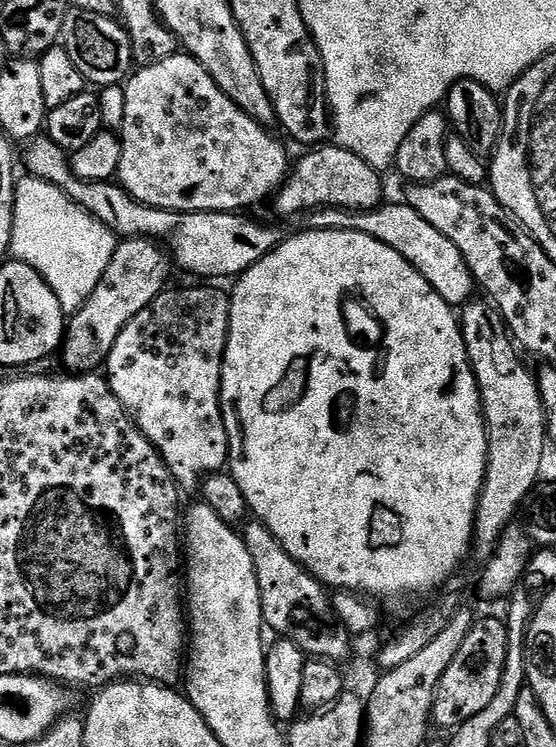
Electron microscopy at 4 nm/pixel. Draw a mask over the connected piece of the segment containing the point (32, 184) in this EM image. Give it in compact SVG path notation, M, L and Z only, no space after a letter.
M25 175L23 179L17 183L12 211L11 255L44 279L46 286L54 290L65 314L77 312L86 298L94 294L94 286L102 282L102 274L106 274L106 266L114 258L118 237L58 190L58 186L36 176Z

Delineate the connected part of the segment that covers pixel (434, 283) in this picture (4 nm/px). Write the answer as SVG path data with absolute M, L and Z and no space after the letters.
M381 202L376 208L362 212L351 212L345 208L313 208L306 216L307 227L313 232L350 230L366 234L390 246L390 250L398 250L398 254L402 254L402 258L406 258L406 262L410 262L410 266L414 266L414 270L418 270L418 274L422 274L422 278L430 282L433 290L447 304L463 306L469 303L474 296L472 291L477 291L478 285L472 276L470 266L466 266L462 250L458 250L458 246L454 246L454 242L450 242L446 234L434 230L434 226L430 226L430 222L426 222L426 218L422 218L422 214L418 214L418 210L414 210L407 202L388 203Z

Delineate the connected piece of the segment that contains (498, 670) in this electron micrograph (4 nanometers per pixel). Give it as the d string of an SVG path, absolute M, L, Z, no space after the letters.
M496 616L477 619L470 634L466 634L466 642L458 646L458 654L454 654L454 662L446 666L446 674L436 687L432 706L431 723L440 728L455 730L465 724L474 714L482 714L486 706L498 694L498 686L502 682L502 670L506 666L506 630L507 623Z

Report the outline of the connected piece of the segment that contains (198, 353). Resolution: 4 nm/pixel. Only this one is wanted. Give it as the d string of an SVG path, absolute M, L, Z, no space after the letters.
M169 287L152 299L118 334L114 350L106 361L106 379L112 392L122 402L136 429L156 448L164 459L172 479L181 489L199 489L202 478L221 471L228 463L228 435L220 409L220 383L224 351L228 341L230 296L216 288Z

